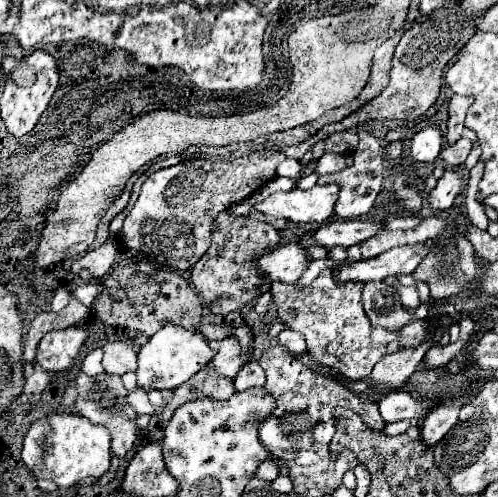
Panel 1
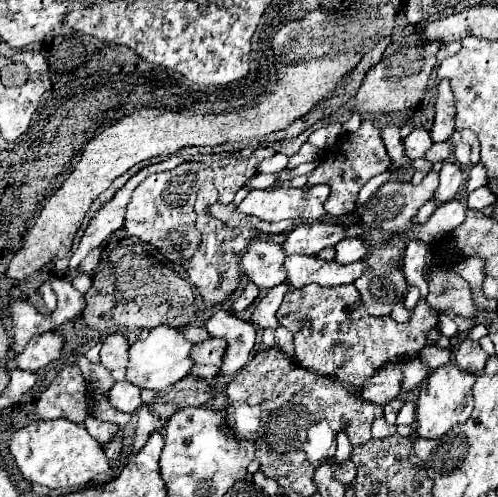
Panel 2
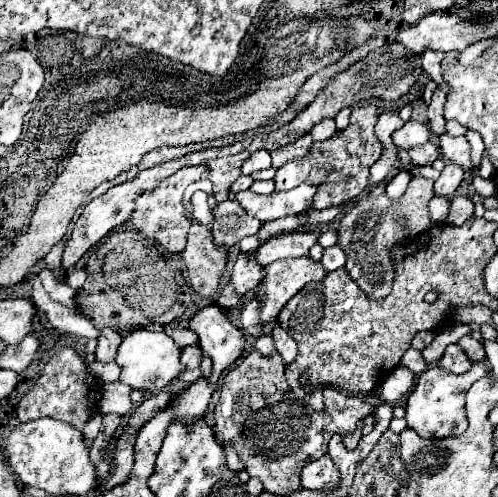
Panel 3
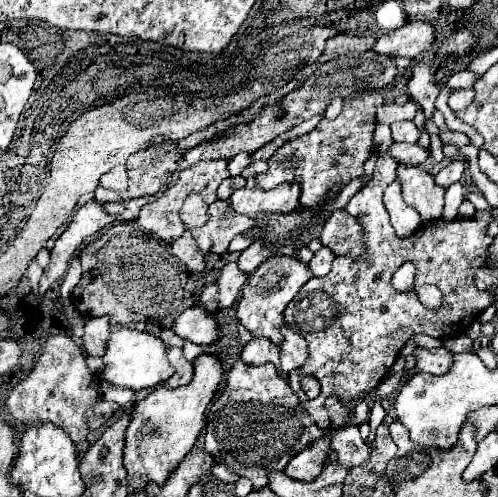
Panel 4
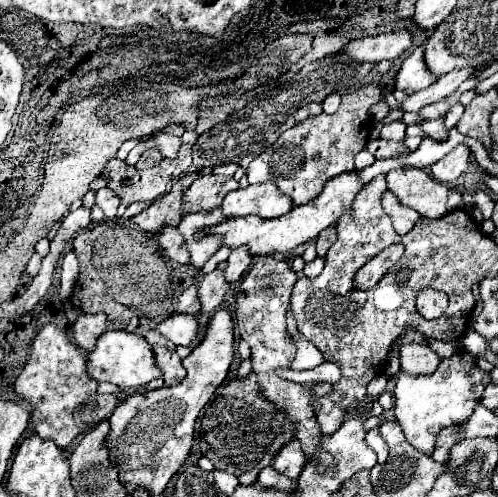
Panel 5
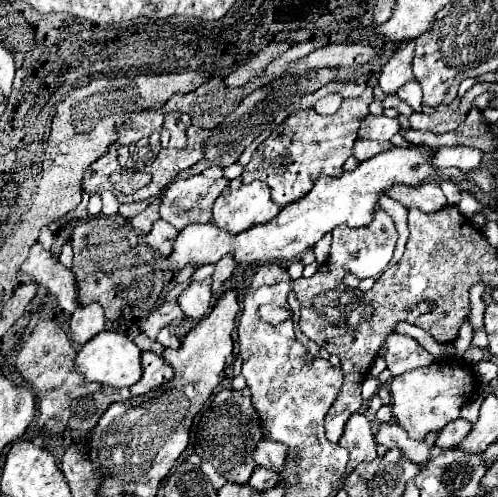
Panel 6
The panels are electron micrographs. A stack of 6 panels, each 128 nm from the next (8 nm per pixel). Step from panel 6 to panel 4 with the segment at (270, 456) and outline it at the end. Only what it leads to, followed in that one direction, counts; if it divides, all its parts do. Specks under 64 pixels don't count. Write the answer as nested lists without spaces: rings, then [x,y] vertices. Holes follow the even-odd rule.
[[[314,440],[310,446],[306,446],[302,452],[298,452],[288,466],[284,468],[284,474],[296,480],[314,480],[322,472],[322,464],[328,454],[328,440]]]

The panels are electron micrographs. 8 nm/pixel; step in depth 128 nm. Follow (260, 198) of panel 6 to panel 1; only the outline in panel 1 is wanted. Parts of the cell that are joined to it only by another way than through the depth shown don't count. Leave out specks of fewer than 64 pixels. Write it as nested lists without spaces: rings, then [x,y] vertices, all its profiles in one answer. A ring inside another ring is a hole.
[[[336,184],[314,186],[310,190],[294,188],[290,192],[274,192],[254,208],[264,216],[286,218],[294,224],[322,224],[334,216],[336,196]]]

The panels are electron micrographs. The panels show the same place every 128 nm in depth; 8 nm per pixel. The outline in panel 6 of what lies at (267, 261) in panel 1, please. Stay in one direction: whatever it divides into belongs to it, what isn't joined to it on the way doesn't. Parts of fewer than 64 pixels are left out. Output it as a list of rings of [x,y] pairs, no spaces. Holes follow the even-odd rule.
[[[206,278],[204,282],[194,282],[190,284],[180,296],[178,296],[178,306],[184,312],[186,318],[194,318],[200,320],[208,314],[210,302],[212,302],[212,290],[210,290],[210,278]]]

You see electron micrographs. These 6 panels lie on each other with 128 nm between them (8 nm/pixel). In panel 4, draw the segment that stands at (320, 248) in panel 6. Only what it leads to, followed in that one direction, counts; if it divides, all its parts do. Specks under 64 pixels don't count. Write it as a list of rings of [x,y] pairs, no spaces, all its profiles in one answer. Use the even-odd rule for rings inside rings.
[[[336,210],[324,222],[320,232],[322,246],[328,246],[334,254],[362,258],[362,232],[360,224],[354,224],[352,216],[344,210]]]

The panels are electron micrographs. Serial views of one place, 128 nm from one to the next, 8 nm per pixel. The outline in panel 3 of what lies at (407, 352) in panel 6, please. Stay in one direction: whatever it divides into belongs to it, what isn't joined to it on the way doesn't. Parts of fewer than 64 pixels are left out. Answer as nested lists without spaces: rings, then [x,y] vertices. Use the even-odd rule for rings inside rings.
[[[450,344],[444,352],[444,356],[436,362],[438,368],[444,368],[446,372],[452,372],[452,374],[460,374],[460,372],[466,372],[470,368],[470,360],[466,358],[466,354],[458,348],[458,344]]]

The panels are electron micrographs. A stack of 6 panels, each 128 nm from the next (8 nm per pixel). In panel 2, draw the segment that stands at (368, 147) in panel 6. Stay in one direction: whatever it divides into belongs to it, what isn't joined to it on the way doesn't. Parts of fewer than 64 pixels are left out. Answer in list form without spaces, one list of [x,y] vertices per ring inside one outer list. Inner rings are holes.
[[[434,142],[432,148],[426,152],[424,158],[434,164],[434,162],[444,162],[444,160],[448,160],[450,154],[452,154],[452,144],[450,144],[450,142]]]

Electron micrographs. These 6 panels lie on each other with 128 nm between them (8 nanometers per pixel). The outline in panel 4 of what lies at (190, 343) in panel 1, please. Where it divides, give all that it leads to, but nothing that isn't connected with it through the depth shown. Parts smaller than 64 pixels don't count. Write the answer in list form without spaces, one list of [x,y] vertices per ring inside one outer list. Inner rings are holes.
[[[122,328],[122,330],[112,332],[106,344],[102,362],[104,362],[104,368],[100,372],[100,378],[122,388],[132,388],[132,390],[154,388],[172,376],[172,366],[166,358],[166,348],[162,340],[134,328]]]

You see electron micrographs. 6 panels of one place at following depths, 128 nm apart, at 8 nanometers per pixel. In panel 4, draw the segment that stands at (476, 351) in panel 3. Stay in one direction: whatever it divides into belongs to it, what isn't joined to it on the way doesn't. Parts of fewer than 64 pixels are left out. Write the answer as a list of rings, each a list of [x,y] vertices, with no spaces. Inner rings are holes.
[[[466,334],[448,336],[444,339],[443,346],[448,348],[452,353],[460,353],[466,350],[471,350],[473,346],[473,340]]]

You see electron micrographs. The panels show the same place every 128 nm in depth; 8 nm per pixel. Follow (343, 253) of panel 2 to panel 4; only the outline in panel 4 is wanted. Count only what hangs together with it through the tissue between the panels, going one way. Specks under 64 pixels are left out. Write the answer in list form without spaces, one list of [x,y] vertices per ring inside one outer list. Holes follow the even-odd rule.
[[[320,248],[314,258],[308,262],[308,268],[312,276],[326,276],[330,272],[330,264],[334,260],[334,254],[328,248]]]

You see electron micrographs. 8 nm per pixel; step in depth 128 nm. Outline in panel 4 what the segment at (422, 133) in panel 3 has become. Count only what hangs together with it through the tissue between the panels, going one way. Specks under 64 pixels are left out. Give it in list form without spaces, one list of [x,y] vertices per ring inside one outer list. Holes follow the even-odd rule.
[[[394,122],[390,124],[394,142],[416,142],[418,140],[418,128],[414,122]]]

